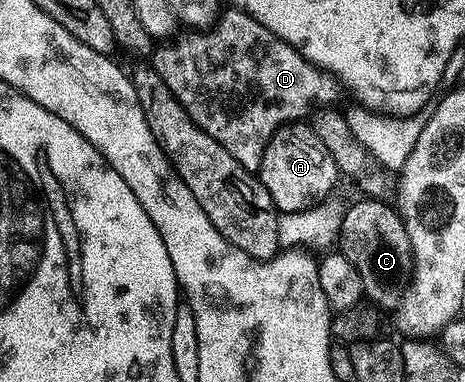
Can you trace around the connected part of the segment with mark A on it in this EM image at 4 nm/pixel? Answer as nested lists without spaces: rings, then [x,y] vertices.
[[[288,124],[279,129],[269,140],[257,171],[280,215],[318,207],[318,202],[341,178],[337,164],[333,164],[333,156],[329,156],[329,148],[321,144],[321,136],[317,136],[310,125],[303,125],[307,124]]]

